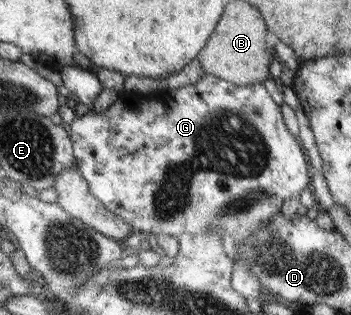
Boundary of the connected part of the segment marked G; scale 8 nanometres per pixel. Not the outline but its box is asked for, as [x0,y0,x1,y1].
[63,75,312,298]

